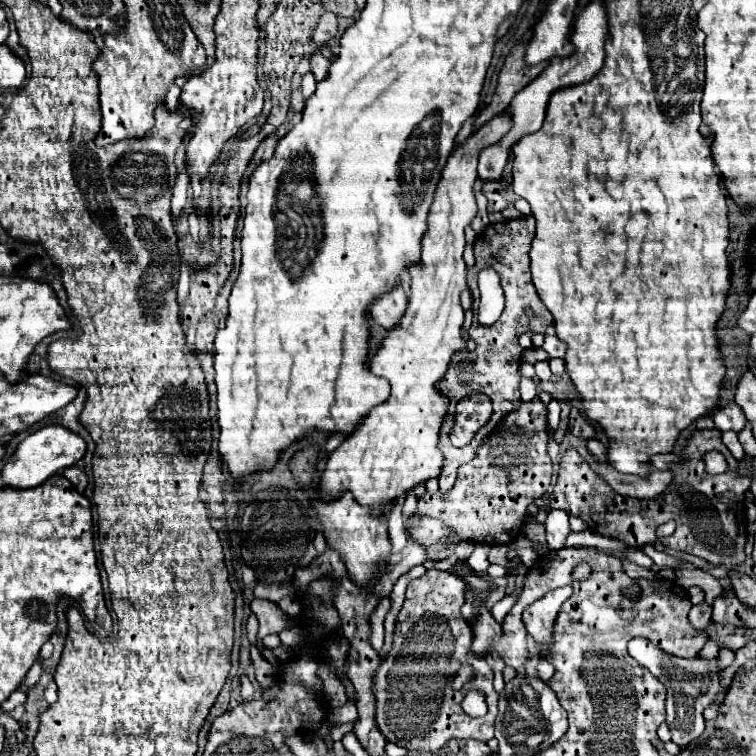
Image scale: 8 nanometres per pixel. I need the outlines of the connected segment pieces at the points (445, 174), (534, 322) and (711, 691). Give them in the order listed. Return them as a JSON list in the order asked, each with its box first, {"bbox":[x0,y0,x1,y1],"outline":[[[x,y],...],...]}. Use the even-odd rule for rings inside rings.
[{"bbox":[319,110,511,514],"outline":[[[505,110],[475,130],[463,144],[455,144],[449,154],[429,208],[427,230],[421,238],[421,260],[407,266],[407,274],[411,276],[407,310],[399,322],[387,330],[381,348],[373,352],[369,360],[369,370],[389,380],[391,394],[383,404],[371,408],[343,444],[327,456],[319,482],[323,498],[337,498],[341,490],[349,490],[357,502],[381,514],[389,510],[391,500],[407,494],[417,482],[439,474],[443,454],[437,448],[437,434],[447,414],[449,400],[437,390],[437,384],[443,380],[453,354],[465,348],[465,340],[461,338],[463,308],[459,294],[467,288],[467,270],[463,262],[465,226],[469,226],[477,214],[473,196],[477,156],[485,146],[495,144],[509,130],[511,114]]]},{"bbox":[469,216,553,360],"outline":[[[523,216],[517,220],[505,220],[501,224],[489,224],[475,242],[475,270],[477,274],[481,268],[491,266],[499,276],[505,290],[505,310],[501,318],[493,326],[481,326],[477,322],[477,316],[473,320],[473,326],[469,330],[469,336],[475,340],[475,344],[481,344],[481,360],[521,360],[521,346],[517,338],[523,332],[545,332],[547,326],[553,324],[551,312],[541,302],[529,272],[529,250],[531,240],[535,236],[535,218]],[[531,306],[533,316],[527,316],[525,308]],[[545,322],[545,324],[543,324]]]},{"bbox":[629,638,729,748],"outline":[[[633,638],[629,642],[629,654],[645,666],[661,684],[667,688],[667,722],[673,732],[673,742],[679,744],[679,748],[685,748],[685,744],[691,744],[701,736],[705,730],[705,724],[701,724],[703,710],[711,704],[723,704],[727,698],[729,688],[721,686],[719,674],[723,668],[719,666],[719,656],[713,660],[703,660],[701,656],[695,656],[691,660],[663,652],[661,648],[649,644],[645,638]]]}]

